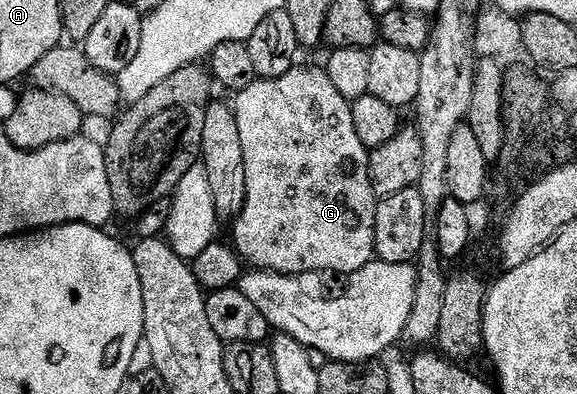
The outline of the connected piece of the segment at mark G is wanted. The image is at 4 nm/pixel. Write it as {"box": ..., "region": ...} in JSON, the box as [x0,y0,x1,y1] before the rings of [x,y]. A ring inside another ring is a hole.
{"box":[231,65,379,275],"region":[[[294,65],[290,71],[283,73],[283,77],[275,77],[274,79],[258,79],[251,85],[247,85],[247,89],[236,92],[235,99],[237,103],[232,104],[235,117],[239,121],[239,141],[243,141],[243,161],[247,169],[247,201],[243,205],[243,209],[238,213],[236,219],[232,220],[231,227],[233,227],[233,239],[231,238],[232,246],[235,248],[238,255],[250,268],[260,269],[263,271],[278,271],[280,275],[302,275],[303,273],[311,273],[312,271],[323,271],[335,275],[350,275],[352,271],[363,269],[363,265],[374,262],[375,252],[373,246],[375,245],[375,213],[377,212],[377,205],[379,196],[373,192],[371,185],[371,177],[369,176],[369,152],[370,148],[363,145],[363,141],[359,141],[359,133],[355,133],[355,121],[353,120],[353,108],[350,100],[343,97],[343,93],[339,93],[339,89],[335,89],[335,85],[331,85],[331,77],[320,66],[318,67],[301,67],[301,65]]]}

